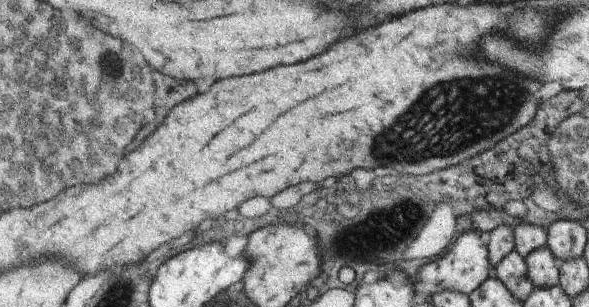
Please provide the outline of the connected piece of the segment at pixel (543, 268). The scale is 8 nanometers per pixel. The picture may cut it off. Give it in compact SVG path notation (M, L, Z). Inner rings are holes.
M540 248L527 258L530 278L534 280L536 288L561 285L561 262L554 256L554 250Z

